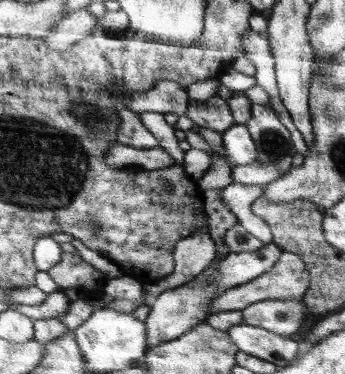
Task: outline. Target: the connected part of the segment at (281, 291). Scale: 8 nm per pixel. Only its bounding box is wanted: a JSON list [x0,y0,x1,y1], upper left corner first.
[210,250,312,315]

